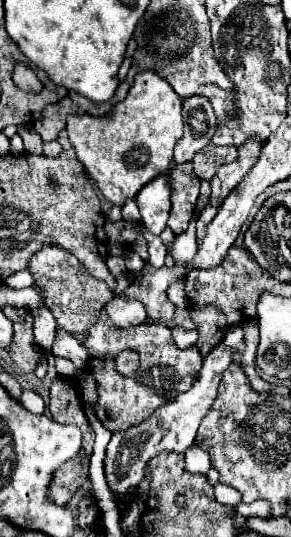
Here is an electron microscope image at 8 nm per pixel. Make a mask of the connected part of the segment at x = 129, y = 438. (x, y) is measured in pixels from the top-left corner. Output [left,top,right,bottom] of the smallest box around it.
[105,343,235,495]

